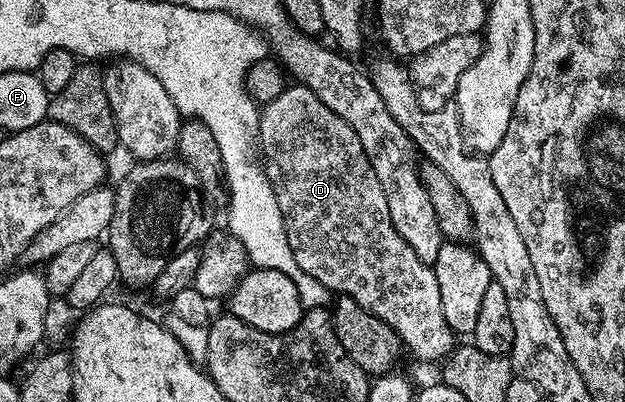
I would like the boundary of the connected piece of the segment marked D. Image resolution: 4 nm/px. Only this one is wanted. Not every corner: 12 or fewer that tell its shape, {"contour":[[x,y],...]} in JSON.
{"contour":[[293,83],[258,152],[294,258],[418,359],[457,347],[352,127]]}

